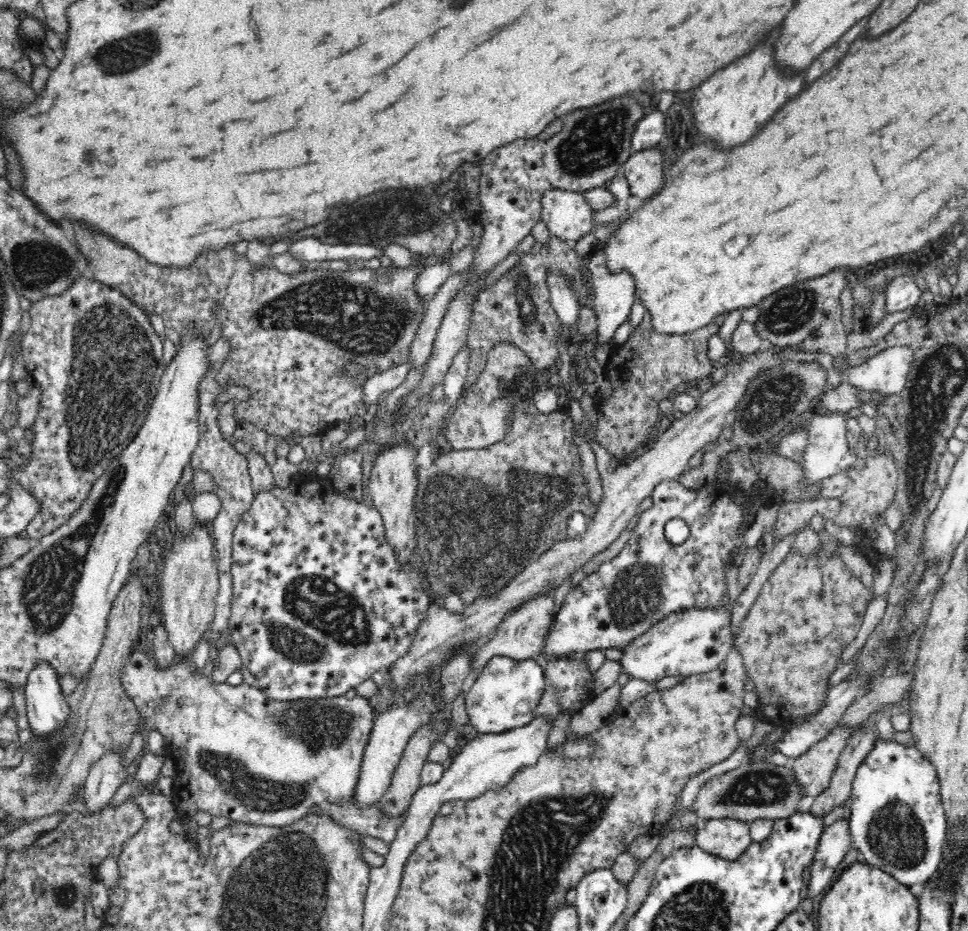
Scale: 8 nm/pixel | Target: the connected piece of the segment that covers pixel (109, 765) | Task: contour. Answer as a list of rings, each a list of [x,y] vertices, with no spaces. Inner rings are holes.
[[[126,751],[108,752],[90,767],[83,790],[85,810],[92,816],[108,807],[118,787],[125,783],[126,768],[120,765],[120,759]]]

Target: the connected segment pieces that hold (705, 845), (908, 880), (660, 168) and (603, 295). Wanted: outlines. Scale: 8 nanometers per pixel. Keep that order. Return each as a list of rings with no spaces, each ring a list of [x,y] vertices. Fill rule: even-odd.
[[[708,819],[696,831],[696,846],[723,860],[737,860],[753,844],[749,827],[747,821]]]
[[[878,736],[874,740],[874,748],[867,753],[856,770],[848,803],[852,846],[861,852],[866,864],[880,868],[908,888],[926,882],[938,871],[938,864],[941,864],[946,847],[949,826],[945,809],[942,808],[941,784],[936,769],[929,757],[915,746],[902,745],[893,738],[891,741],[882,741]]]
[[[658,150],[632,153],[622,166],[630,194],[644,201],[658,194],[664,184],[664,152]]]
[[[599,246],[590,256],[588,256],[588,264],[591,273],[591,282],[593,282],[593,290],[595,292],[595,303],[592,306],[596,315],[597,325],[593,338],[597,344],[609,342],[616,328],[622,326],[626,322],[630,314],[630,308],[634,304],[634,293],[636,292],[634,277],[631,272],[622,270],[622,272],[610,272],[607,269],[607,258],[605,257],[603,247]]]

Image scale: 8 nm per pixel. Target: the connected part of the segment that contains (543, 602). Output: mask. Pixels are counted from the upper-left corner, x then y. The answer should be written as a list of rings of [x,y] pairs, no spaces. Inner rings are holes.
[[[550,589],[508,611],[498,626],[495,636],[492,639],[484,640],[484,646],[476,648],[473,652],[474,670],[478,672],[495,656],[507,656],[514,660],[540,657],[542,647],[545,647],[546,636],[549,635],[549,630],[553,626],[554,616],[554,591],[550,591]]]

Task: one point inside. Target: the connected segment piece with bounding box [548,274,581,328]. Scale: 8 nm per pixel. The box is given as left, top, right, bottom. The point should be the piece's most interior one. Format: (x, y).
(566, 304)

